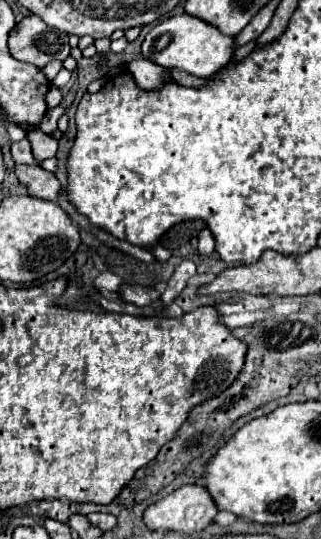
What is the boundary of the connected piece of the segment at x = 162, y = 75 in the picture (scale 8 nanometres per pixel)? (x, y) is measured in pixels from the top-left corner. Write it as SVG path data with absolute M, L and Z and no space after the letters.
M139 57L127 65L127 71L135 77L141 89L159 89L165 81L171 81L169 73L163 67L155 67L155 63L147 63L147 59Z

